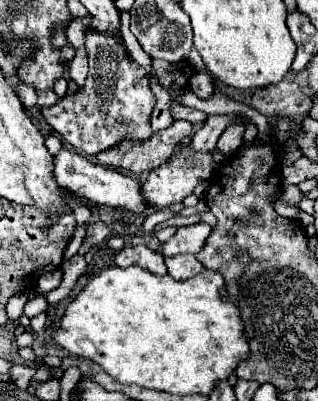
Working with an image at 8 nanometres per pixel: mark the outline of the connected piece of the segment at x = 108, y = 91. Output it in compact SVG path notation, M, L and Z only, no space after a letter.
M88 28L84 32L84 48L90 62L90 76L82 92L64 96L58 104L42 108L44 120L78 152L94 156L122 138L146 140L150 138L150 114L156 106L156 96L152 94L152 76L130 58L122 38Z

